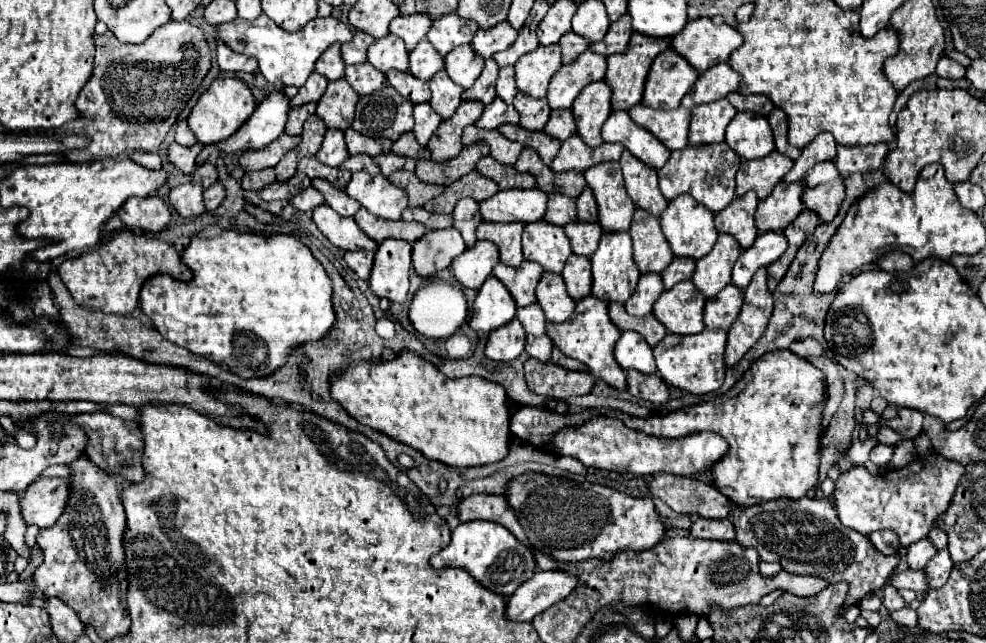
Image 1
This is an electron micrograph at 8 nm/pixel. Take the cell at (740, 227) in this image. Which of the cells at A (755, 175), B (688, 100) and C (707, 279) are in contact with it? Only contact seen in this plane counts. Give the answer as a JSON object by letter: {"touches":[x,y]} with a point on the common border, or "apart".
{"A":{"touches":[749,191]},"B":"apart","C":{"touches":[734,239]}}

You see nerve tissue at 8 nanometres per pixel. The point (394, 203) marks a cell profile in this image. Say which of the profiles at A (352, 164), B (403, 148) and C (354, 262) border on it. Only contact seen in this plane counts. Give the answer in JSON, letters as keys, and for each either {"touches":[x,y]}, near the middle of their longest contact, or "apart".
{"A":{"touches":[366,172]},"B":"apart","C":"apart"}

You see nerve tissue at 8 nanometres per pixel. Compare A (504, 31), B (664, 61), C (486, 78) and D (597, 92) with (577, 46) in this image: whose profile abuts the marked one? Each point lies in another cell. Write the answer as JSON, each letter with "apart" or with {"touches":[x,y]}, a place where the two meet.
{"A":"apart","B":"apart","C":"apart","D":"apart"}

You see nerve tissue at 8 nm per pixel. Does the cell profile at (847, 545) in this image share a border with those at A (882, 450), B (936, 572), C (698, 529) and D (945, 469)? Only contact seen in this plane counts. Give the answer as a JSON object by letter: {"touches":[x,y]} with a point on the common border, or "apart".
{"A":"apart","B":"apart","C":{"touches":[734,527]},"D":{"touches":[843,523]}}

